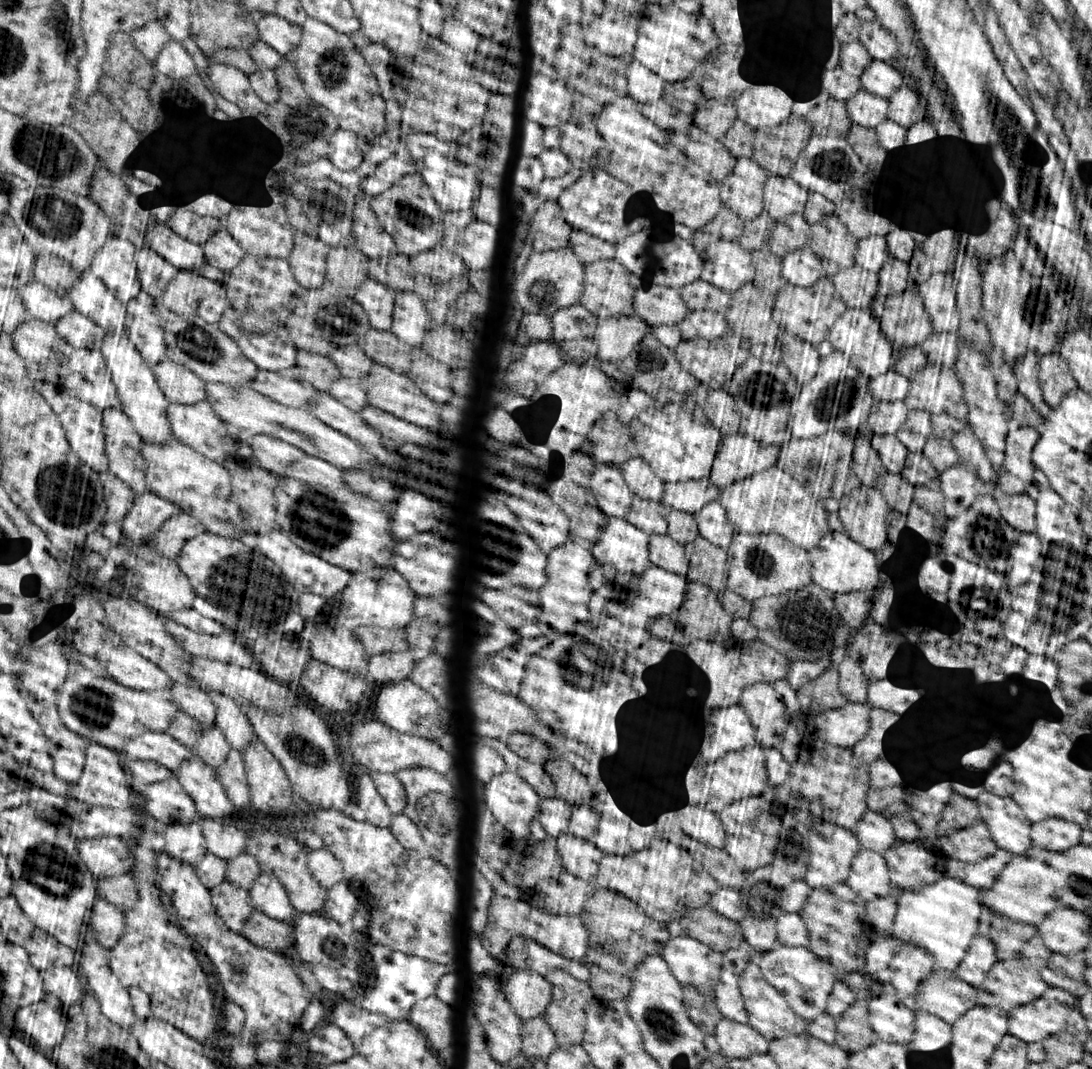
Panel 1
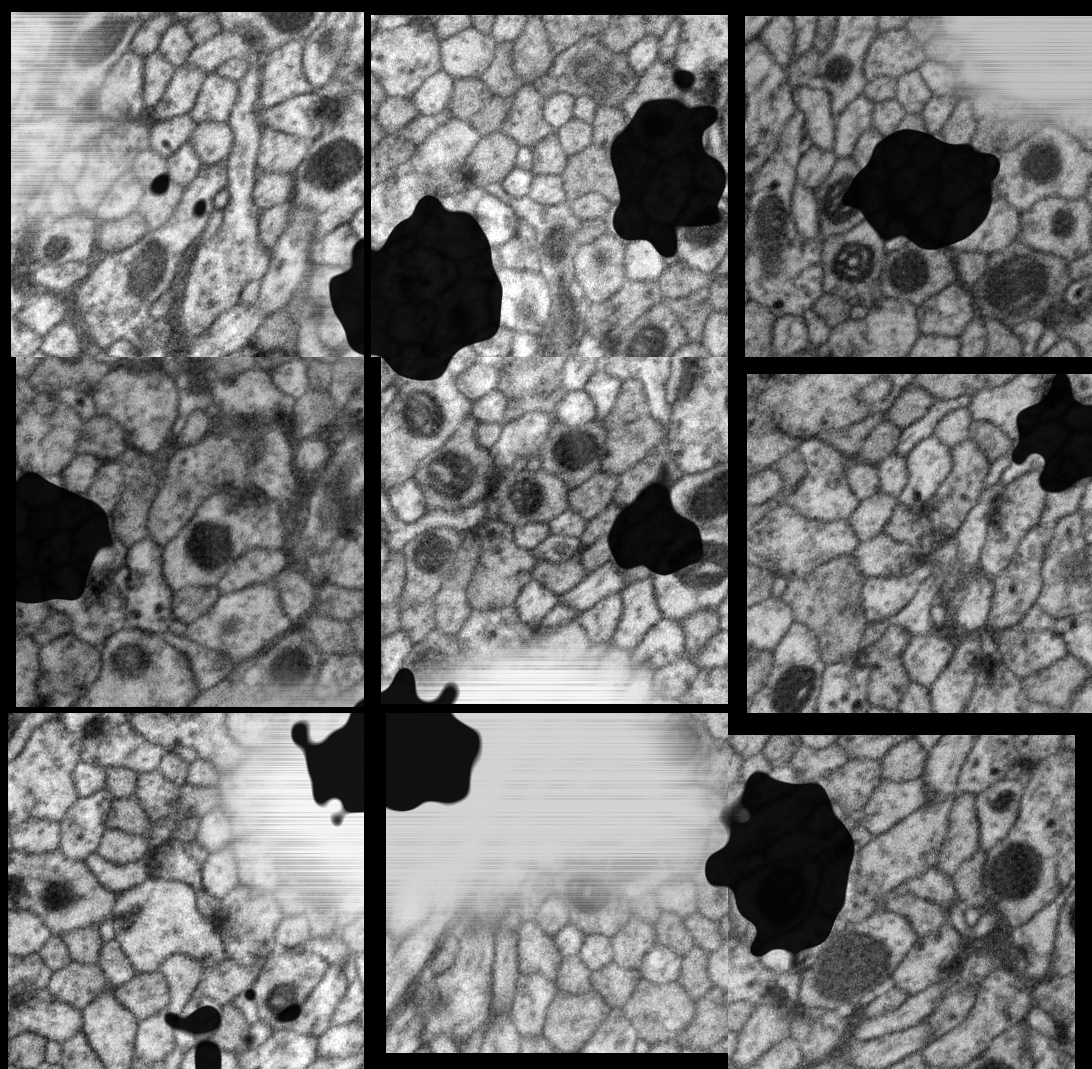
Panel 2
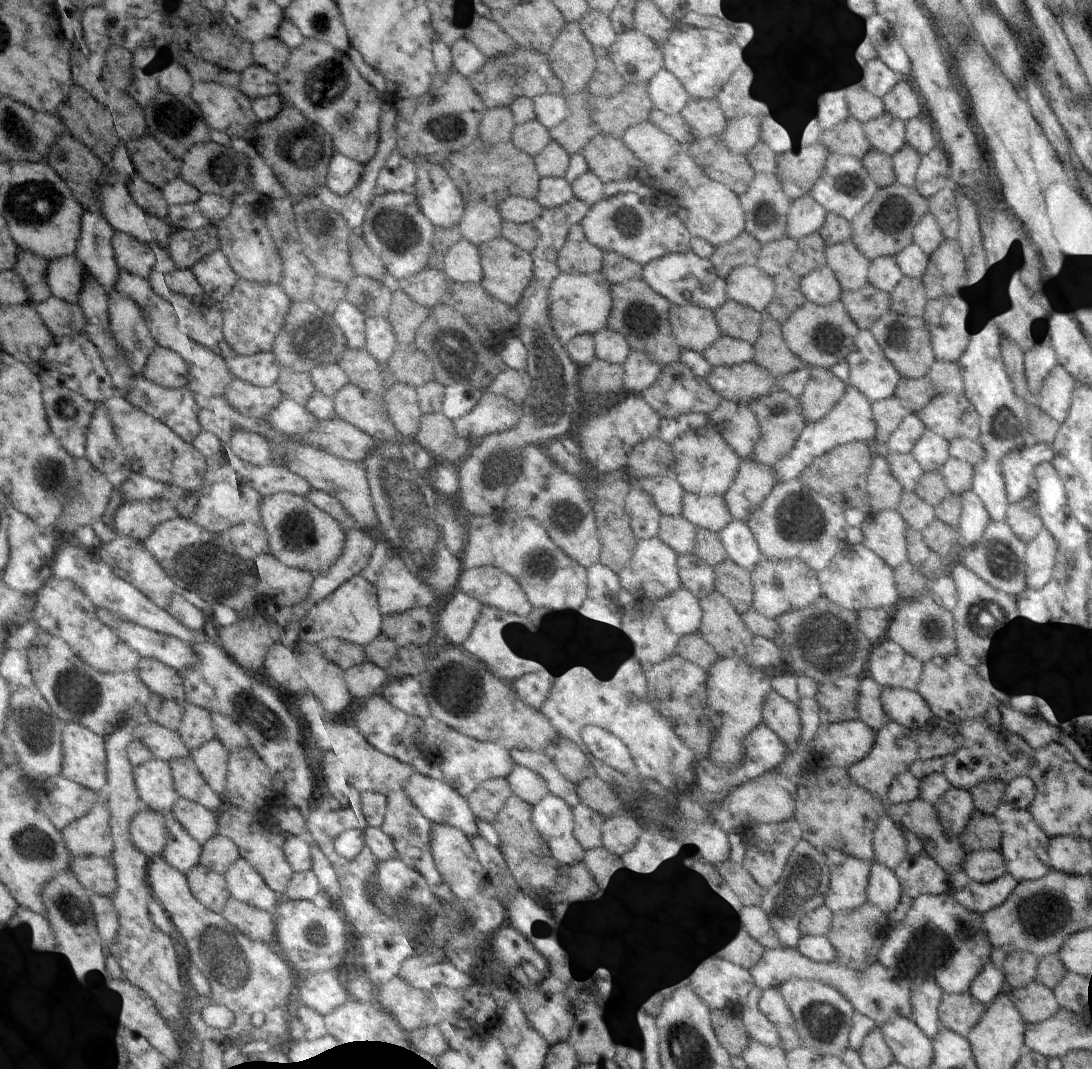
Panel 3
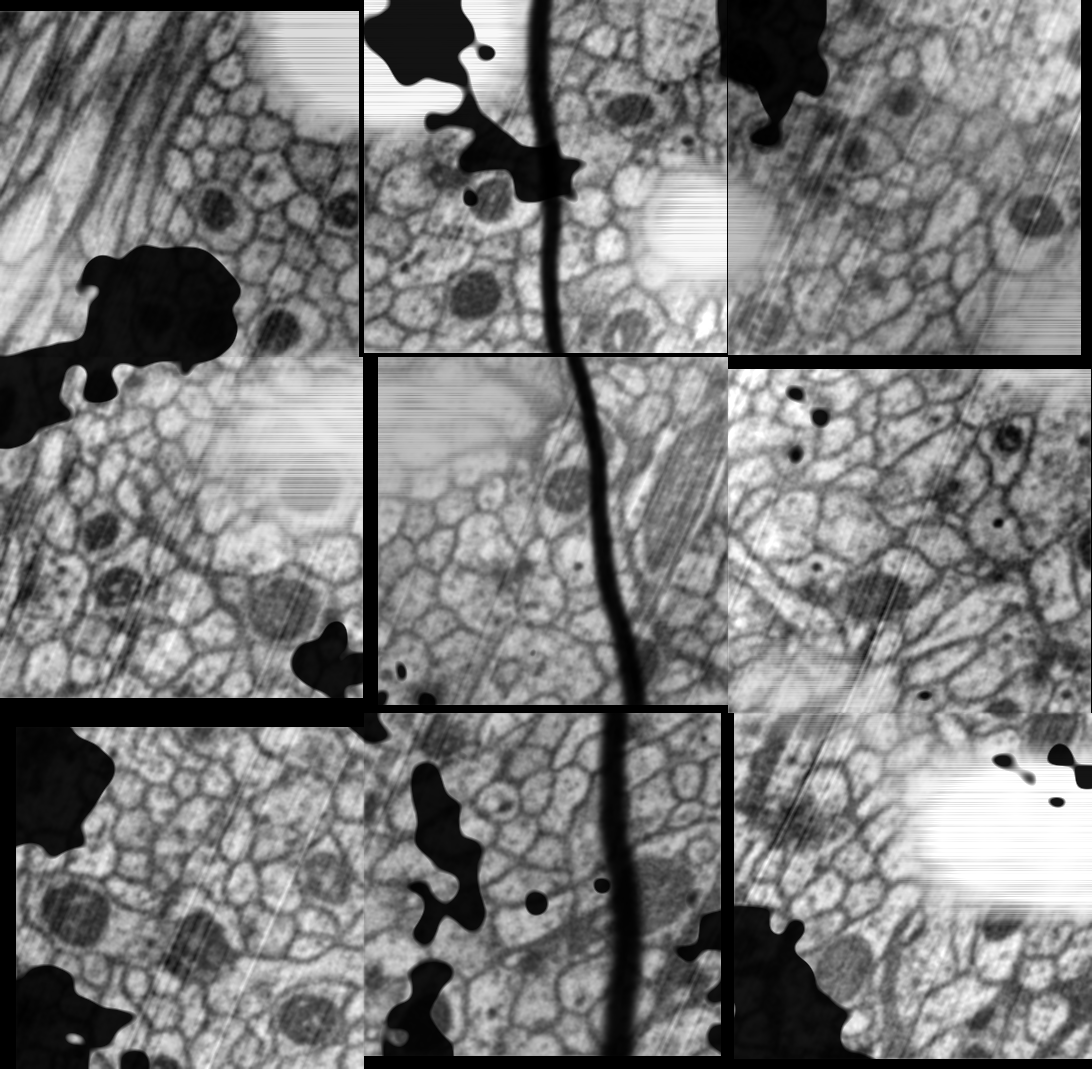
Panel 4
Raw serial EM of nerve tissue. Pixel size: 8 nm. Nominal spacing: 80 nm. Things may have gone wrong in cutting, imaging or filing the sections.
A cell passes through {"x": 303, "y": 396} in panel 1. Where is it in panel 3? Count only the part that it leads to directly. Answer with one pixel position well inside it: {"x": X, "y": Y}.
{"x": 258, "y": 402}

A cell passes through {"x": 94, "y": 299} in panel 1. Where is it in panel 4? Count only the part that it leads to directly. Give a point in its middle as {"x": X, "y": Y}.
{"x": 1009, "y": 291}

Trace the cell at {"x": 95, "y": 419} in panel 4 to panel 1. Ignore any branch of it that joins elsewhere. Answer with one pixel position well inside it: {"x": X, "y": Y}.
{"x": 1018, "y": 465}

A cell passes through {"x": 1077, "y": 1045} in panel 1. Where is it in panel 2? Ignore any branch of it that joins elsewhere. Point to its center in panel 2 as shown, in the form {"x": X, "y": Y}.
{"x": 27, "y": 1051}

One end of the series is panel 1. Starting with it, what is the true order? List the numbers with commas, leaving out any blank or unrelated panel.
1, 2, 3, 4

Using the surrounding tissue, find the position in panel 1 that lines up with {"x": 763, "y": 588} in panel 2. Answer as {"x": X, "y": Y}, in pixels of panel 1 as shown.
{"x": 694, "y": 926}

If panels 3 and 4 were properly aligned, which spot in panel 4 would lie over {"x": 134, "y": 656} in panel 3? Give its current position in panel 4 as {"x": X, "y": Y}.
{"x": 942, "y": 684}

